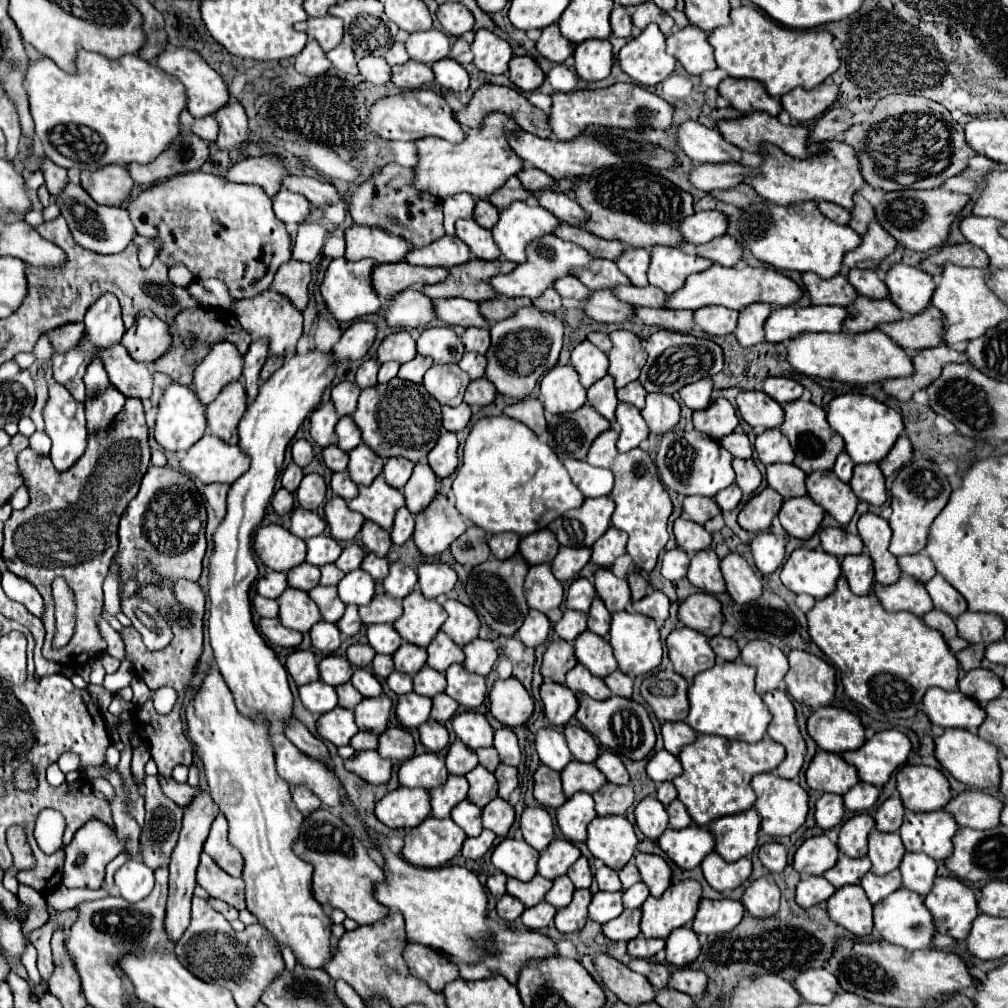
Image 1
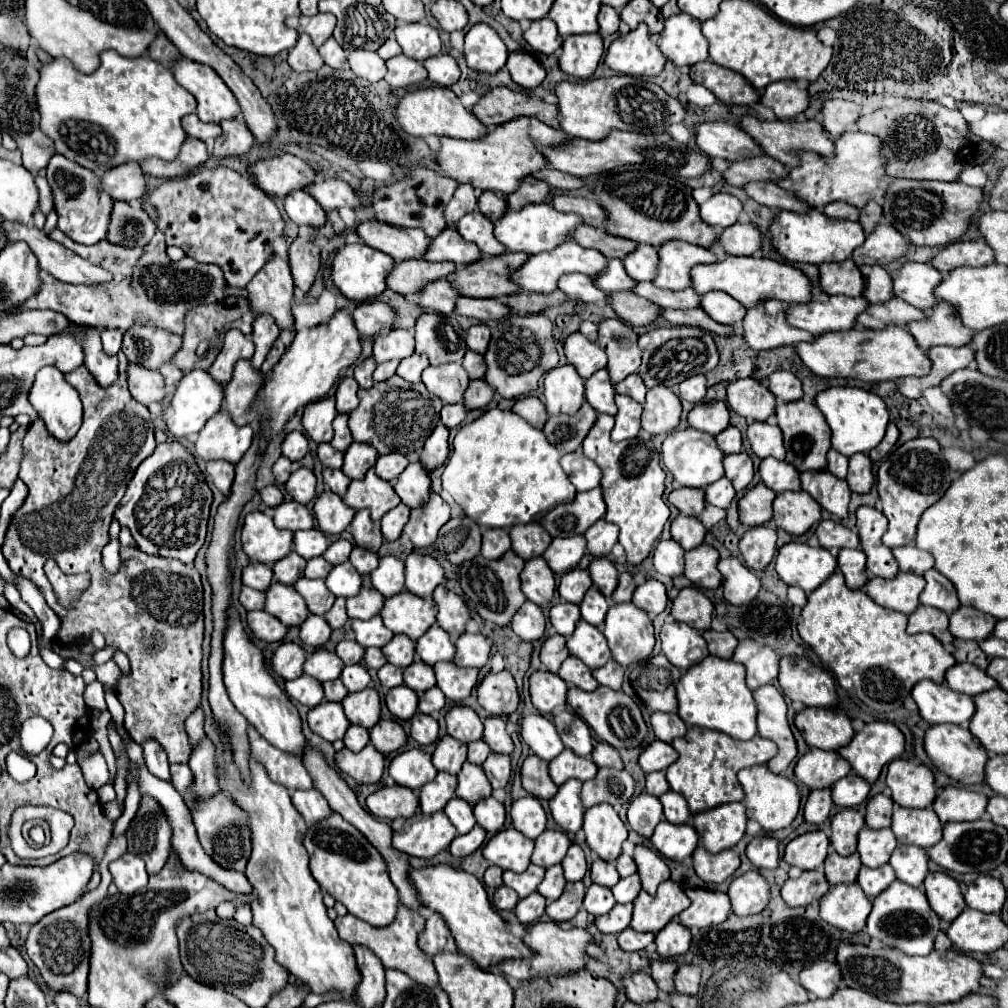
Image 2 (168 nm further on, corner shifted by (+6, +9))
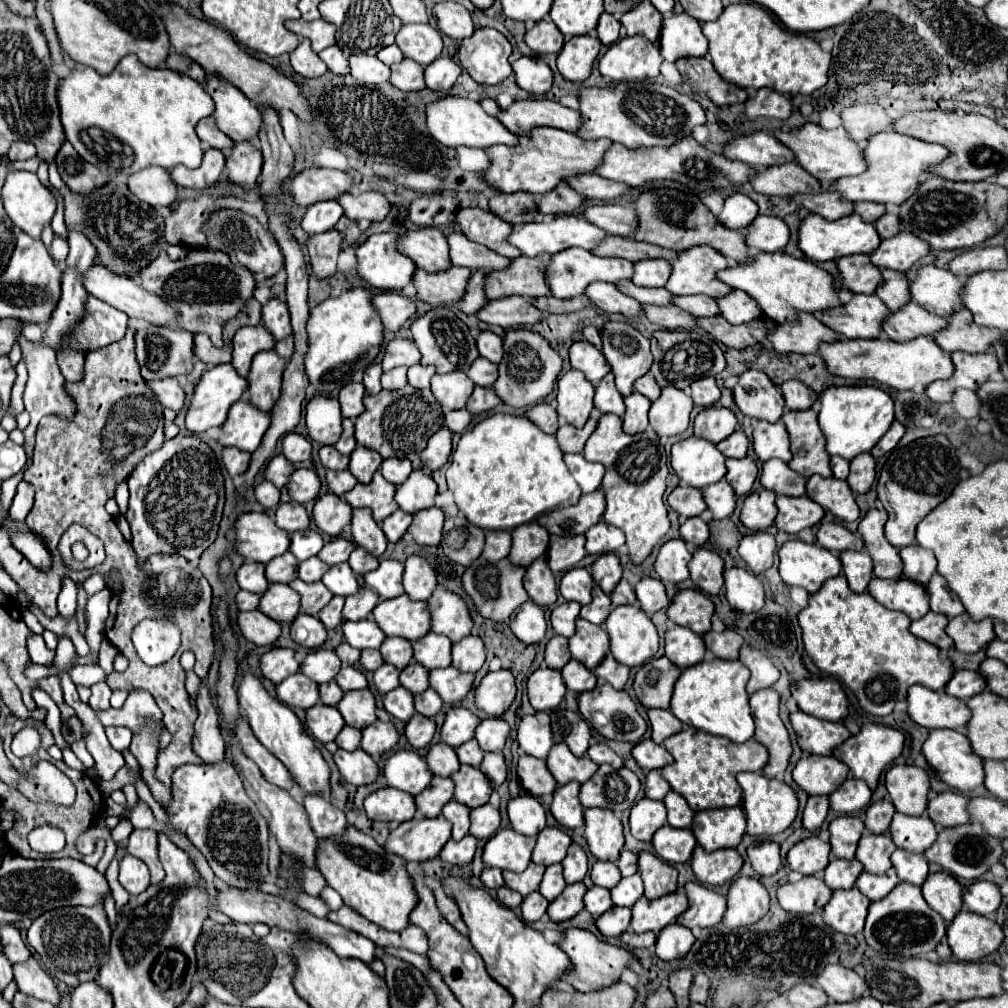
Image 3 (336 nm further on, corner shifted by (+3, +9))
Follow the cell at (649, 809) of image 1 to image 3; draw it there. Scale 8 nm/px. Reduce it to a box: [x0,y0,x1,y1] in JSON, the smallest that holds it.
[630,799,666,841]

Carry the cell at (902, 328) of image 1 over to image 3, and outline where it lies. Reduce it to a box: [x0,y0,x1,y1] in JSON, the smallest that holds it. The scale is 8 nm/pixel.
[934,307,1002,353]

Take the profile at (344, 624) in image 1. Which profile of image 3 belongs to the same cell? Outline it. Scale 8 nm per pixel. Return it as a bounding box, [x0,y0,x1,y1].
[320,597,344,629]

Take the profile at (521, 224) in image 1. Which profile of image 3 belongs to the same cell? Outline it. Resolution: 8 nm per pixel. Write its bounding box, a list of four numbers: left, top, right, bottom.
[508,213,604,257]

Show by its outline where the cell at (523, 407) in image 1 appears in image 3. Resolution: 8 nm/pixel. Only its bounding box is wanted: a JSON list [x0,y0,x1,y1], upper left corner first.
[524,403,558,433]

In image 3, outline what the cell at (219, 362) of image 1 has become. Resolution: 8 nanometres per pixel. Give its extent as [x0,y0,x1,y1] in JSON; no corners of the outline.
[232,325,274,377]

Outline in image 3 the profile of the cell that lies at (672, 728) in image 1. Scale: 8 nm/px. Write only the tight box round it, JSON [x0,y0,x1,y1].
[648,709,682,743]

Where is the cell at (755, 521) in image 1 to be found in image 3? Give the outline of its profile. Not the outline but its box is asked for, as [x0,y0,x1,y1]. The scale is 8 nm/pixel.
[740,489,778,531]

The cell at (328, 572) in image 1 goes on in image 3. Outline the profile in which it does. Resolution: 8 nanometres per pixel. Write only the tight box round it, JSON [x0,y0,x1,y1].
[298,557,330,583]

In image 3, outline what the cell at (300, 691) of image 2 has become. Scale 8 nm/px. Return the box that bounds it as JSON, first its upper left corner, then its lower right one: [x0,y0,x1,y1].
[276,673,320,709]

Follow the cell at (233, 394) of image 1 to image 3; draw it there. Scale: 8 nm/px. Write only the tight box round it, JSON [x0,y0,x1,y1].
[248,351,286,411]

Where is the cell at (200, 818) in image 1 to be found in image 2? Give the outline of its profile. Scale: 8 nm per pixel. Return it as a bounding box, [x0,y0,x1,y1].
[189,737,219,797]

